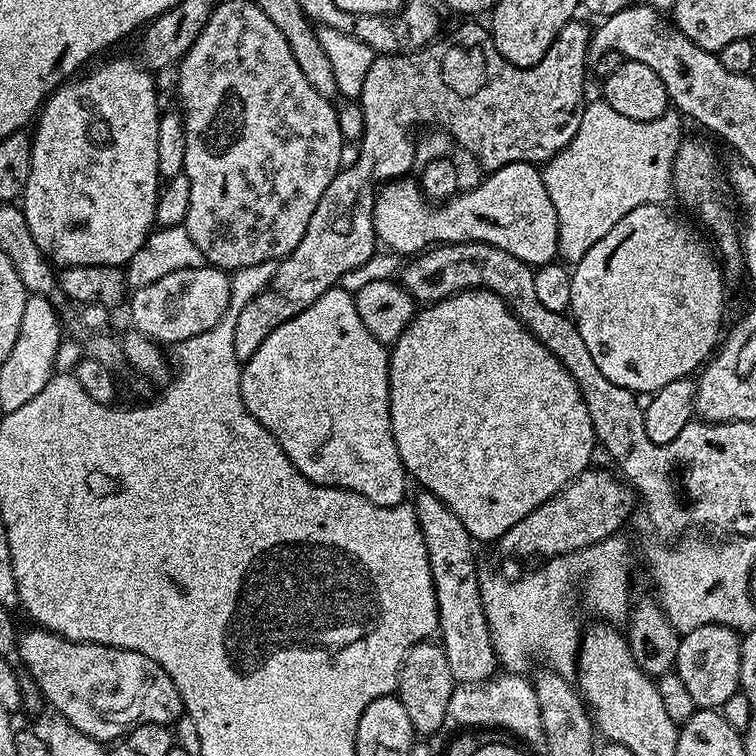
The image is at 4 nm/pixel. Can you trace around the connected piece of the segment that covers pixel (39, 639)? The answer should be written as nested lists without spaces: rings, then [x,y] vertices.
[[[32,626],[28,633],[18,640],[18,660],[24,663],[27,675],[35,680],[40,688],[40,695],[57,708],[59,715],[68,720],[82,734],[101,742],[116,742],[127,737],[133,728],[140,724],[175,725],[185,715],[184,703],[178,694],[178,686],[170,682],[170,674],[158,666],[146,654],[134,650],[122,650],[114,646],[101,644],[83,644],[77,640],[67,640],[56,632],[48,632],[39,626]]]

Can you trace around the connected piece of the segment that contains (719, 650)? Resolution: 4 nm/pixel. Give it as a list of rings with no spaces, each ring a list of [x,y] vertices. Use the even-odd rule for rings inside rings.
[[[721,624],[698,626],[698,630],[683,633],[678,646],[675,674],[682,678],[686,691],[694,697],[697,709],[720,710],[723,709],[726,698],[730,698],[738,691],[740,686],[740,642],[742,636],[735,628],[727,628]]]

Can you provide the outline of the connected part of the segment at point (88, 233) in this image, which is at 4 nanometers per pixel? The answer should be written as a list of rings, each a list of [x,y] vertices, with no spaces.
[[[112,60],[89,76],[69,79],[44,101],[35,117],[30,174],[22,207],[34,242],[38,242],[53,265],[127,262],[156,224],[156,199],[162,187],[158,170],[158,122],[162,107],[156,101],[153,73],[136,64]]]

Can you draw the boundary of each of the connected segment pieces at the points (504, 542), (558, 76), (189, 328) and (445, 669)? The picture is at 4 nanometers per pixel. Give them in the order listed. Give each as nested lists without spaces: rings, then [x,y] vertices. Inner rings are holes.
[[[589,467],[587,472],[578,474],[578,478],[570,481],[554,498],[538,506],[538,510],[526,514],[522,522],[510,526],[510,530],[506,530],[506,534],[500,537],[498,547],[508,556],[537,556],[537,561],[543,562],[552,560],[556,556],[566,556],[569,552],[581,552],[583,548],[588,548],[591,544],[597,544],[617,535],[632,512],[634,492],[623,479],[615,480],[610,473],[596,467]]]
[[[573,18],[564,29],[558,34],[558,38],[550,46],[550,50],[546,50],[546,54],[542,58],[542,62],[538,62],[529,68],[519,68],[510,62],[506,62],[506,58],[502,58],[502,54],[498,54],[498,46],[494,46],[491,31],[487,27],[484,28],[480,24],[464,24],[461,28],[456,28],[452,33],[441,35],[439,38],[427,44],[425,48],[419,48],[416,52],[404,52],[401,56],[377,55],[372,61],[370,70],[366,74],[366,82],[362,82],[362,90],[358,97],[358,103],[362,110],[362,118],[364,119],[364,133],[358,141],[358,155],[356,163],[351,165],[350,171],[341,170],[334,178],[334,182],[330,182],[330,186],[326,186],[326,194],[322,194],[322,198],[318,198],[318,206],[314,206],[314,214],[310,214],[310,222],[306,226],[306,234],[302,234],[302,242],[298,242],[298,246],[294,246],[294,250],[289,256],[284,257],[276,266],[276,273],[271,284],[259,292],[257,296],[250,302],[246,302],[246,306],[242,306],[242,310],[238,314],[238,322],[234,326],[234,354],[236,359],[243,362],[249,360],[254,354],[254,350],[258,350],[258,346],[262,346],[262,342],[266,342],[266,338],[270,334],[274,334],[274,330],[278,330],[278,326],[282,326],[282,322],[290,322],[290,318],[294,318],[298,314],[302,314],[302,310],[306,310],[318,298],[322,298],[322,294],[326,294],[326,290],[337,287],[340,280],[350,274],[355,268],[361,268],[363,264],[369,263],[377,255],[378,241],[376,231],[374,230],[374,206],[376,205],[375,195],[369,196],[352,196],[352,180],[356,184],[368,184],[372,179],[380,180],[379,182],[388,182],[393,178],[404,178],[409,175],[408,172],[412,168],[412,140],[408,137],[408,131],[412,128],[415,120],[420,120],[423,116],[433,116],[437,120],[439,127],[452,137],[453,141],[463,151],[469,152],[471,156],[475,156],[481,169],[485,173],[497,172],[502,166],[506,166],[510,162],[526,162],[527,164],[535,164],[543,166],[548,161],[553,160],[560,151],[570,142],[570,138],[574,138],[574,134],[578,134],[578,122],[582,122],[582,114],[584,113],[583,84],[586,81],[584,68],[589,67],[587,58],[588,42],[590,37],[590,28],[580,21],[580,18]]]
[[[211,266],[174,270],[174,274],[165,274],[158,282],[150,282],[150,286],[135,289],[130,304],[131,300],[131,327],[161,346],[175,346],[219,322],[230,302],[230,276],[225,269]]]
[[[423,640],[408,650],[404,665],[400,667],[400,683],[398,695],[402,706],[406,706],[406,715],[410,717],[412,731],[417,737],[432,738],[449,719],[448,707],[454,681],[450,674],[450,662],[446,662],[446,654],[439,643]]]

